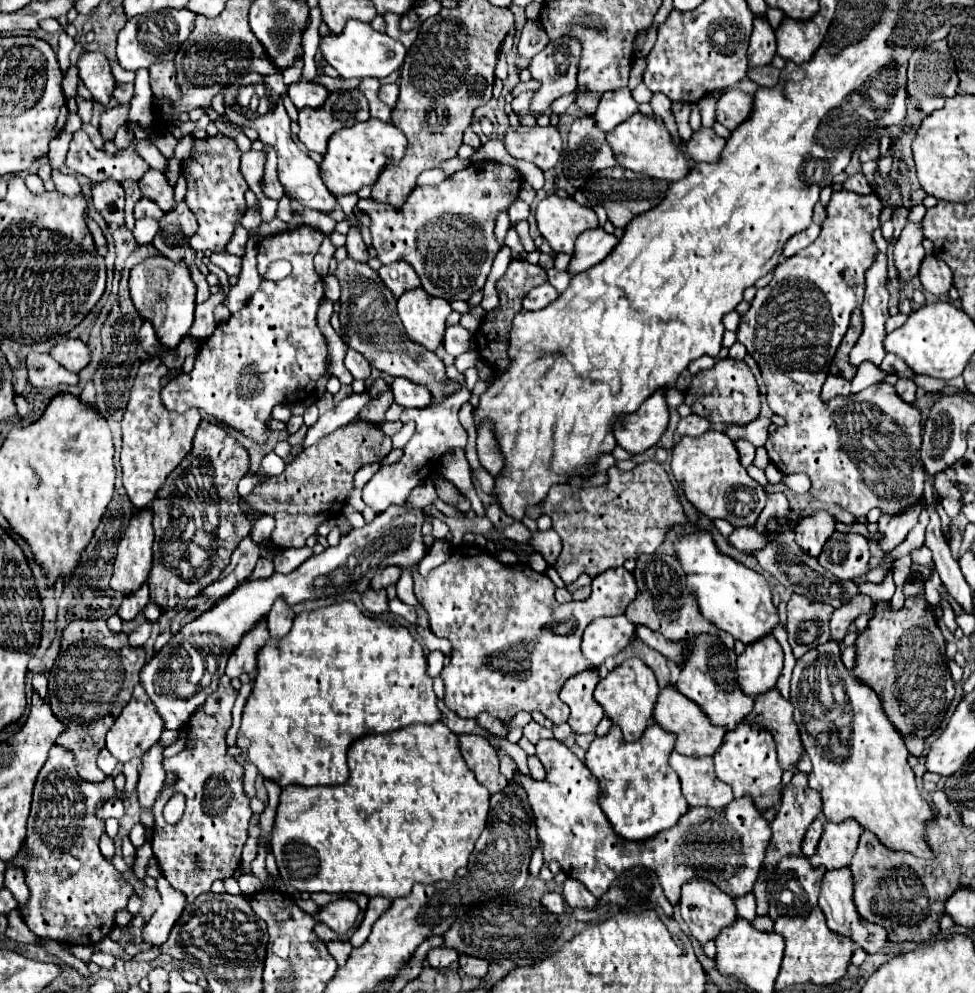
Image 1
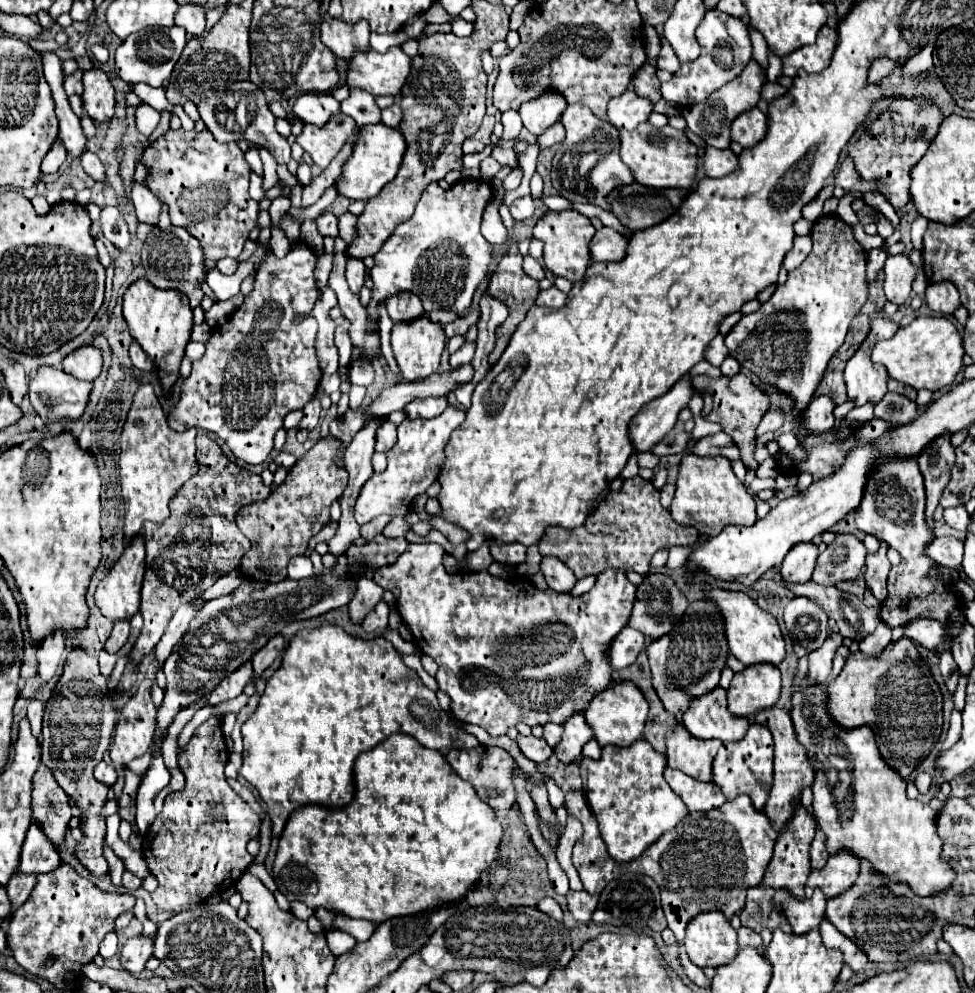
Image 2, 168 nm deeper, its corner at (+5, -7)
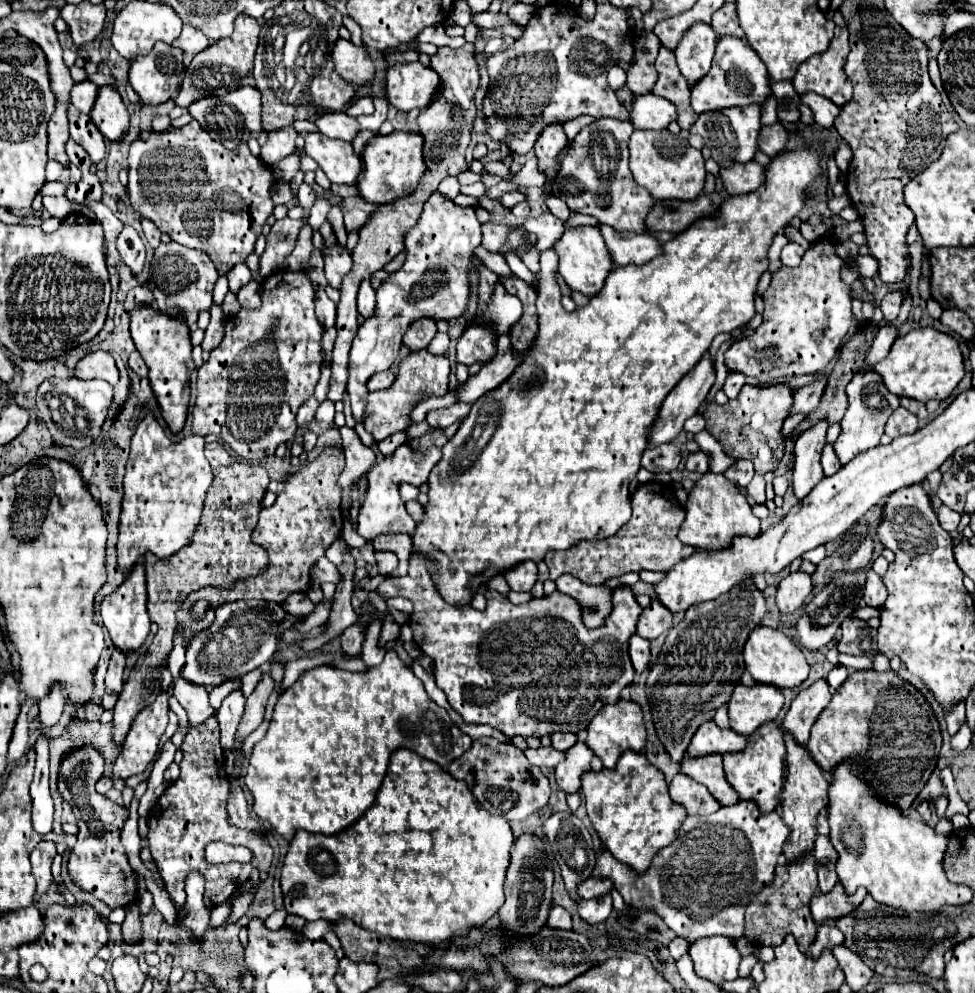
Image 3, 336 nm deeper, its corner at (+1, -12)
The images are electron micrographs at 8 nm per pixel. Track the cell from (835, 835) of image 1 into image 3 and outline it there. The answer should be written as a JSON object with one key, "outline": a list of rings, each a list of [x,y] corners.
{"outline":[[[838,882],[830,892],[816,892],[812,902],[810,902],[810,910],[812,916],[818,924],[822,924],[822,920],[828,918],[838,918],[844,916],[846,912],[852,912],[864,898],[866,892],[854,892],[854,894],[846,894],[844,886]]]}

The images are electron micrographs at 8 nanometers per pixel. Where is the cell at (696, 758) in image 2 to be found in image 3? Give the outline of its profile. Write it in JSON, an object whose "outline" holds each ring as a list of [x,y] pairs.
{"outline":[[[708,754],[708,756],[698,756],[698,758],[686,756],[686,760],[682,760],[680,770],[686,776],[694,778],[696,782],[704,784],[720,804],[730,806],[738,802],[738,796],[734,796],[730,784],[724,778],[722,754]]]}

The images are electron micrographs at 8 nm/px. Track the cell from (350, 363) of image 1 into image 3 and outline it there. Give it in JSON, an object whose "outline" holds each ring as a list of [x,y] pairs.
{"outline":[[[386,370],[386,372],[374,374],[374,376],[368,380],[366,388],[368,388],[370,392],[372,392],[372,390],[382,390],[382,388],[388,388],[392,382],[394,382],[394,374],[392,374],[390,370]]]}

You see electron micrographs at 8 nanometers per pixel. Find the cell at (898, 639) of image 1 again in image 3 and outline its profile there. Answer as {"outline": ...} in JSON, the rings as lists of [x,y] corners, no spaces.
{"outline":[[[856,670],[852,672],[846,678],[846,682],[836,690],[830,704],[822,710],[818,720],[814,722],[814,728],[808,740],[810,756],[824,770],[832,770],[842,760],[854,758],[858,776],[870,780],[878,796],[882,796],[884,800],[896,802],[902,810],[906,810],[914,802],[914,798],[920,794],[920,790],[924,788],[926,780],[930,778],[936,766],[936,760],[942,748],[942,732],[940,732],[940,724],[938,724],[938,718],[934,716],[932,706],[928,704],[924,694],[918,692],[914,686],[910,686],[910,690],[904,686],[906,682],[894,670],[886,670],[886,672]]]}

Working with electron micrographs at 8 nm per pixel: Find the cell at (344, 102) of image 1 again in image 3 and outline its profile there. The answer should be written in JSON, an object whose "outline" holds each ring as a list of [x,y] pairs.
{"outline":[[[314,132],[306,136],[304,150],[320,164],[330,182],[356,184],[356,178],[362,170],[362,162],[360,156],[352,150],[350,142],[332,140],[320,132]]]}

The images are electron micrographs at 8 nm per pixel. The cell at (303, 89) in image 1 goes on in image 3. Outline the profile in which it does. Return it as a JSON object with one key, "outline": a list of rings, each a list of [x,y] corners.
{"outline":[[[324,112],[314,120],[314,124],[328,138],[342,138],[348,142],[352,142],[356,132],[360,130],[358,122],[346,112]]]}

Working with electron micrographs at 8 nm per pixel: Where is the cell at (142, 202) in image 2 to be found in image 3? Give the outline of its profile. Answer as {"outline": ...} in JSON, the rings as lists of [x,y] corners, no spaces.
{"outline":[[[142,218],[142,230],[144,230],[144,234],[146,234],[146,240],[150,242],[150,246],[152,248],[158,248],[158,244],[160,244],[160,230],[158,230],[158,226],[152,222],[152,220],[148,220],[148,218]]]}

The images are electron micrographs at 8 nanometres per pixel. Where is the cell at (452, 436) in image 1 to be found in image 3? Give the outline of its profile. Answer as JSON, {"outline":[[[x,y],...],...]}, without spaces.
{"outline":[[[434,428],[420,438],[406,440],[400,448],[396,448],[396,452],[390,458],[382,460],[368,472],[368,476],[366,476],[368,478],[368,494],[366,494],[366,500],[364,500],[364,504],[360,508],[360,516],[358,516],[358,534],[362,538],[374,540],[378,534],[386,534],[386,532],[406,532],[406,534],[414,532],[416,522],[406,512],[406,506],[400,498],[400,484],[402,482],[408,482],[414,486],[424,484],[428,480],[430,470],[442,458],[442,448],[446,442],[448,442],[448,438],[446,438],[444,430]]]}

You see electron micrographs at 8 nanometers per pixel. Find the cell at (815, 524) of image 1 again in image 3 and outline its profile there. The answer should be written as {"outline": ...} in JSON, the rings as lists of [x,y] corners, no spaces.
{"outline":[[[802,570],[788,572],[778,584],[776,602],[778,602],[780,612],[788,614],[788,612],[794,612],[800,606],[804,606],[812,588],[814,588],[812,586],[812,576],[808,572],[802,572]]]}

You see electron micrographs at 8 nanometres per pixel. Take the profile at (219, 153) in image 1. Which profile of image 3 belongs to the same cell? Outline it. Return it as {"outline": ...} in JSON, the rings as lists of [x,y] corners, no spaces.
{"outline":[[[196,120],[184,128],[150,132],[148,136],[136,138],[130,146],[128,164],[128,194],[134,210],[148,220],[154,220],[154,224],[158,224],[158,228],[170,234],[178,244],[206,252],[218,268],[218,274],[228,274],[234,264],[246,260],[254,250],[256,238],[262,234],[266,218],[274,210],[270,198],[270,188],[274,184],[272,168],[252,156],[246,144],[236,150],[226,150],[222,144],[212,140]]]}

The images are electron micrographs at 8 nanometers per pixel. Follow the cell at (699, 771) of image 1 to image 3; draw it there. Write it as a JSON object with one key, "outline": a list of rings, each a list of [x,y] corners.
{"outline":[[[678,772],[670,782],[670,796],[674,802],[682,804],[688,810],[688,814],[708,816],[720,808],[720,802],[708,792],[706,786],[698,784],[682,772]]]}

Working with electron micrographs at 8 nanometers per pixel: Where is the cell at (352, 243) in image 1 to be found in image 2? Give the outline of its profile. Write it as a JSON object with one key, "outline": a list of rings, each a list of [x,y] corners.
{"outline":[[[348,259],[346,279],[348,279],[350,289],[358,295],[362,285],[364,285],[364,279],[366,279],[366,267],[364,267],[364,263],[360,259]]]}

